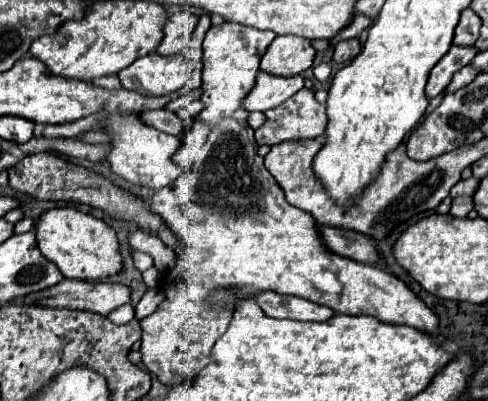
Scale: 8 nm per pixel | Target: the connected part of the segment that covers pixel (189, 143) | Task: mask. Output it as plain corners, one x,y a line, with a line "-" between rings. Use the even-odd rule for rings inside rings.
222,23
210,27
204,37
204,67
202,67
202,95
200,101
204,109
194,117
192,125
188,127
180,149
174,153
172,161
182,169
182,175
156,191
150,199
150,209
160,215
166,225
182,237
186,249
178,253
178,265
160,277
162,291
166,293
164,303
148,317
140,321
142,325
142,361
144,365
158,375
164,385
176,385
178,381
188,381
200,369
208,365
210,349
214,347
216,339
228,329
232,319
230,307
208,307
206,297
216,287
236,287
238,293
258,293
258,291
278,291
288,295
300,295
314,303
322,303
336,313
356,315
366,313
376,317
382,323
390,325
408,325
414,327
430,337
440,335
440,321
438,315
426,307
416,293
404,285
398,277
376,269
368,263
356,263
346,257
338,257
330,253
316,231
316,223
310,213
290,205
284,197
282,187
264,167
262,157
258,155
258,143
254,141
254,129
248,125
248,111
244,109
242,101
252,91
260,67
260,59
266,53
268,45
276,35
270,31
250,29
244,25

